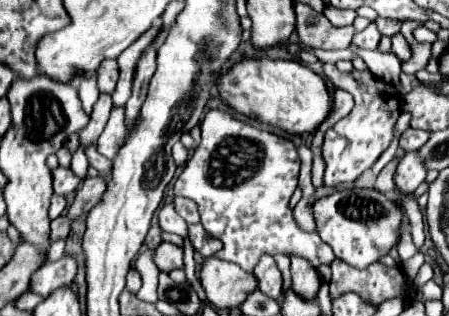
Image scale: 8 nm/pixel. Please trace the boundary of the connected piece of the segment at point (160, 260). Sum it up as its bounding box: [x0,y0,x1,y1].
[153,241,183,273]

